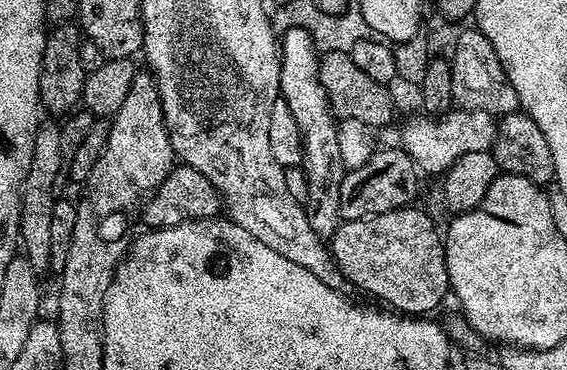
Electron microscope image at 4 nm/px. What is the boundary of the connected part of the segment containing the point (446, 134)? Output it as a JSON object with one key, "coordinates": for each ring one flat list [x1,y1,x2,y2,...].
{"coordinates":[[453,108,447,114,429,116,423,112,407,119,404,126,404,153,412,158,417,171,428,174,443,175,450,169,458,156,466,156,466,152,482,152,491,150,496,139,497,119,485,110,461,110]]}

